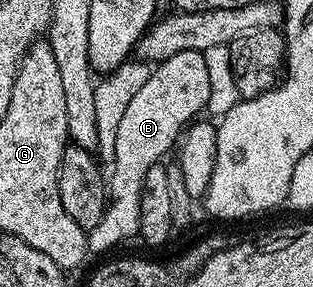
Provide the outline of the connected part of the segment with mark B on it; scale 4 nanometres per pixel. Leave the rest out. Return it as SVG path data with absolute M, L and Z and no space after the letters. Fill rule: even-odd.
M189 50L188 52L176 52L176 56L168 56L168 60L157 63L151 69L148 80L144 80L144 88L140 88L140 92L136 92L136 96L132 96L132 104L128 104L128 109L124 112L124 117L120 119L120 128L116 131L116 136L112 140L114 146L114 175L109 175L108 178L108 205L104 216L100 220L100 224L96 224L96 228L92 228L88 232L88 250L91 255L102 254L105 250L110 250L113 246L118 246L121 242L126 242L129 238L137 239L139 237L138 229L140 228L140 194L144 188L144 176L148 176L148 168L159 165L163 161L162 157L169 152L170 149L175 149L176 143L181 139L187 126L191 125L199 117L198 113L203 113L206 110L206 101L208 100L208 92L210 85L208 84L208 68L204 65L204 53L201 50Z

